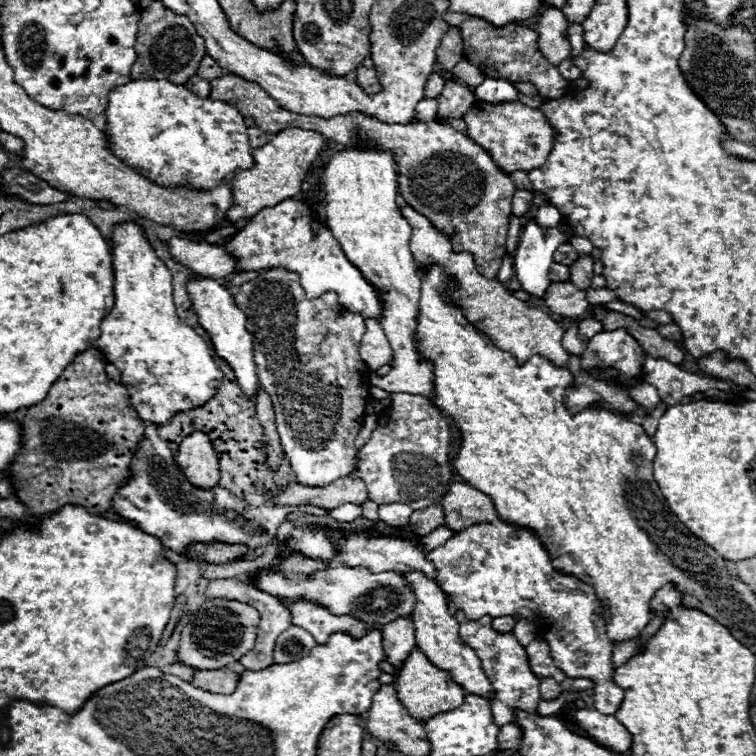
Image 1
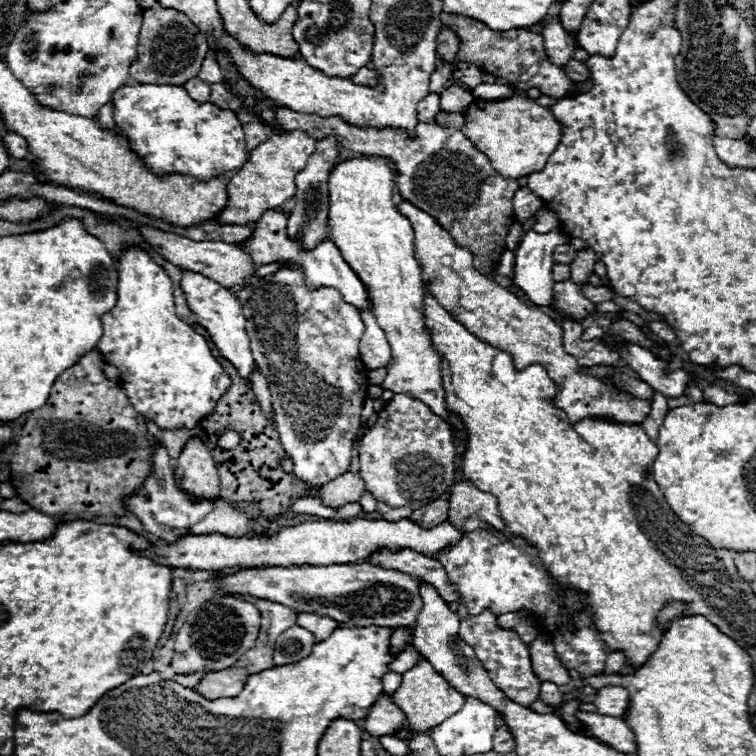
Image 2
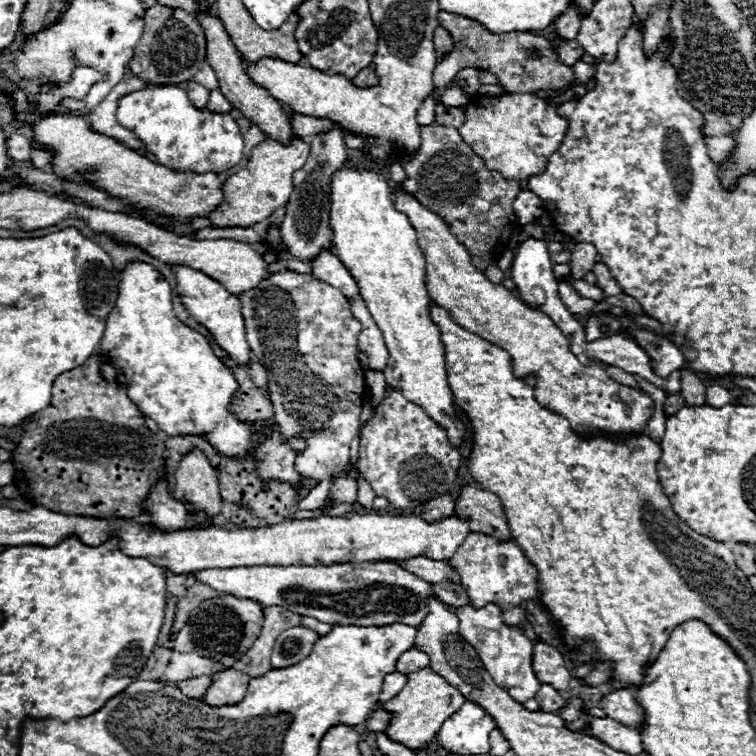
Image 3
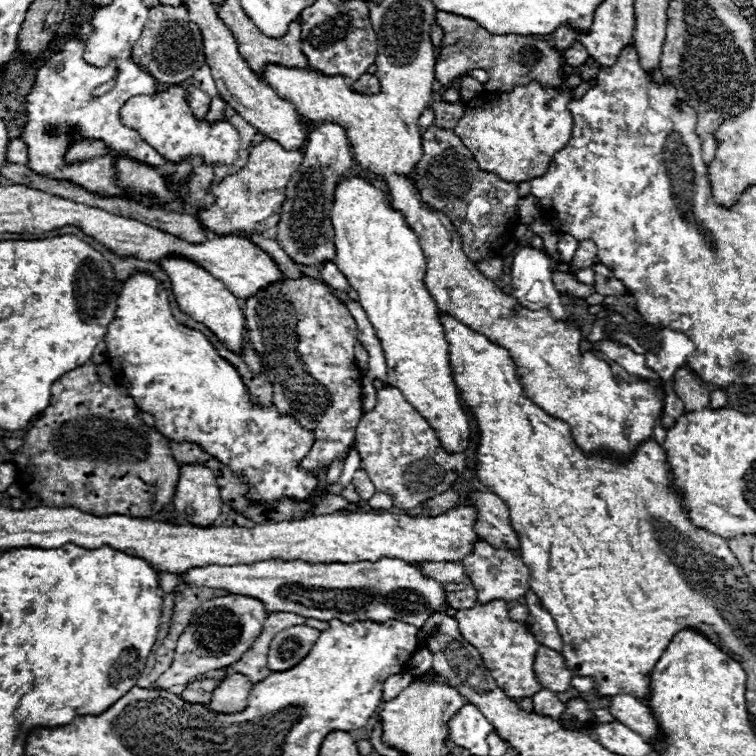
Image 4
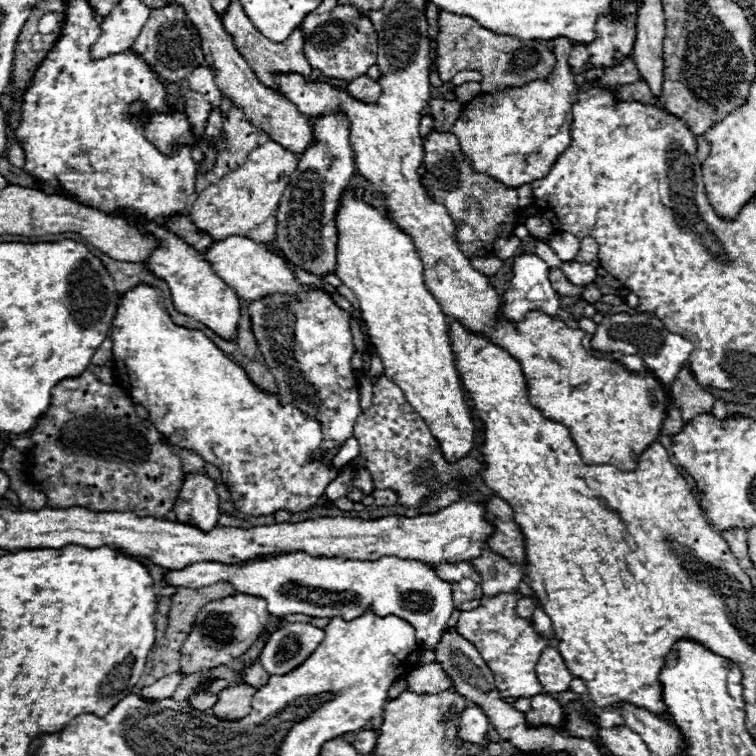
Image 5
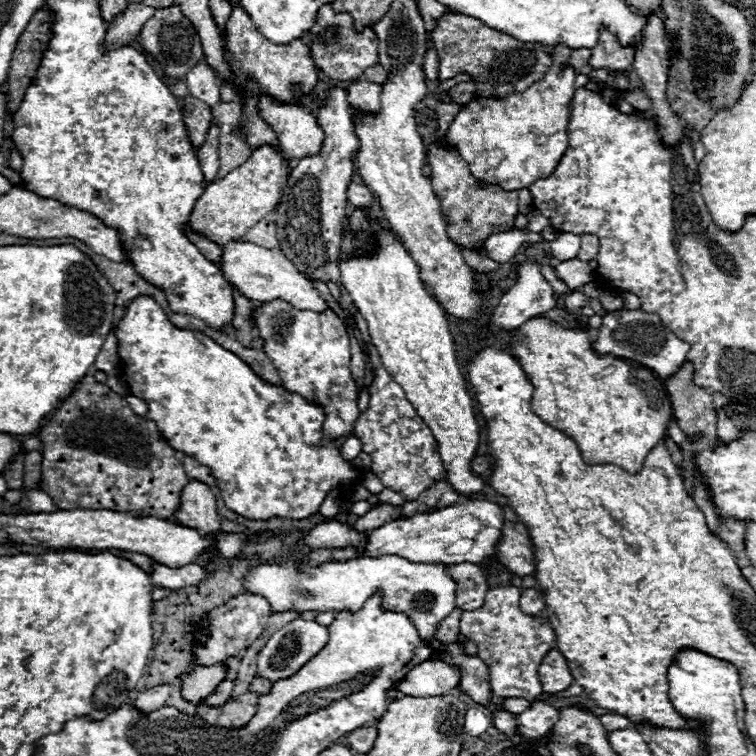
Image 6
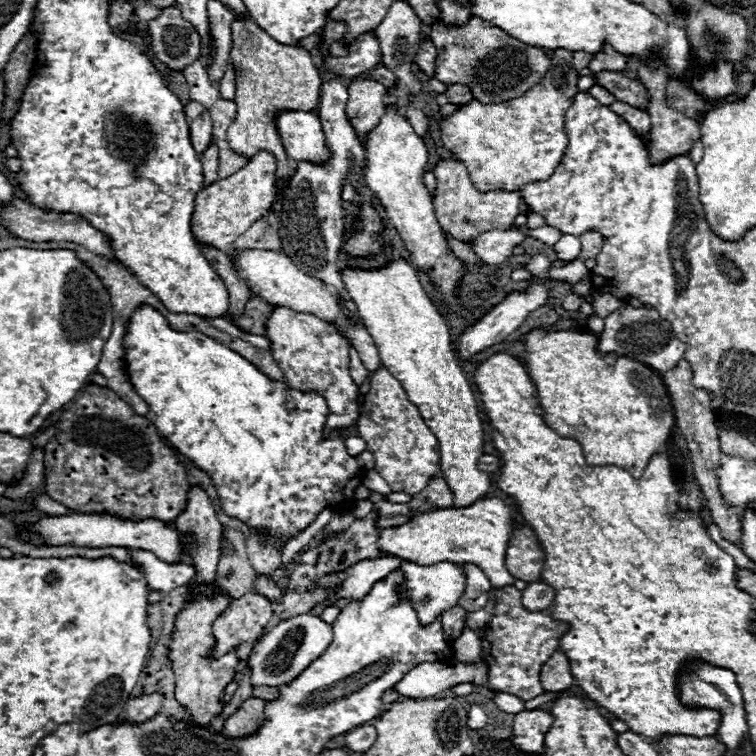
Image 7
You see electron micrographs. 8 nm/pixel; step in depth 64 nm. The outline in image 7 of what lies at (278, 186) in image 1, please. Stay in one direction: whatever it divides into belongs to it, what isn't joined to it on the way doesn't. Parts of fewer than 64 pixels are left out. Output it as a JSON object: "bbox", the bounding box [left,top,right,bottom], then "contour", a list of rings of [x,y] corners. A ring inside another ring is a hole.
{"bbox":[192,152,276,252],"contour":[[[258,152],[254,158],[248,160],[244,168],[240,168],[236,174],[218,180],[198,192],[198,198],[194,200],[194,214],[192,214],[192,236],[198,244],[208,244],[212,248],[218,248],[222,252],[228,250],[228,246],[244,234],[256,220],[266,216],[266,212],[272,206],[274,200],[274,172],[276,172],[276,160],[268,152]]]}

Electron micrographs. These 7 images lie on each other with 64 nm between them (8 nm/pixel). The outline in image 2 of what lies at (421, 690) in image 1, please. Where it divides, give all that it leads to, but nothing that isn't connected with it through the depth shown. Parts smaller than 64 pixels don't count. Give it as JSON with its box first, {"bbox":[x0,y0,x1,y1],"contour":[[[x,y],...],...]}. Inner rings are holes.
{"bbox":[392,660,466,738],"contour":[[[428,660],[418,662],[416,668],[402,674],[402,686],[392,694],[392,702],[406,714],[408,730],[398,730],[398,738],[410,738],[412,734],[430,732],[432,726],[438,726],[444,722],[446,716],[458,712],[464,704],[466,696],[460,694],[456,688],[452,688],[432,666]]]}

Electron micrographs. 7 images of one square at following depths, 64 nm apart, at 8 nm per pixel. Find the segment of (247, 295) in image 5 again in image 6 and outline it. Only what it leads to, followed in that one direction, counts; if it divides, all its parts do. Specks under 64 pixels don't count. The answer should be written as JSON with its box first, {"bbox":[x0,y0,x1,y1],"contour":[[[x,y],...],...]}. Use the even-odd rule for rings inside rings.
{"bbox":[222,240,330,312],"contour":[[[234,240],[226,244],[222,252],[222,274],[252,302],[272,302],[274,298],[282,298],[284,302],[294,304],[298,310],[302,308],[314,312],[324,312],[330,306],[328,300],[324,300],[322,294],[314,288],[314,284],[302,272],[298,272],[280,250],[266,250],[250,242]]]}

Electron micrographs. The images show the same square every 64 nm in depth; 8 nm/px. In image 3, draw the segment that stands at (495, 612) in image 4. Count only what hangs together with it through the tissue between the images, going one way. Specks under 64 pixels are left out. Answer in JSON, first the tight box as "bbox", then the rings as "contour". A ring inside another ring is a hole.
{"bbox":[456,604,540,704],"contour":[[[488,604],[484,608],[472,608],[472,606],[462,606],[456,608],[456,616],[460,620],[460,634],[470,642],[494,682],[502,686],[510,698],[516,702],[524,704],[526,700],[534,698],[536,692],[540,690],[540,682],[532,670],[532,652],[534,652],[534,642],[522,634],[518,626],[506,626],[502,622],[502,608],[498,604]]]}

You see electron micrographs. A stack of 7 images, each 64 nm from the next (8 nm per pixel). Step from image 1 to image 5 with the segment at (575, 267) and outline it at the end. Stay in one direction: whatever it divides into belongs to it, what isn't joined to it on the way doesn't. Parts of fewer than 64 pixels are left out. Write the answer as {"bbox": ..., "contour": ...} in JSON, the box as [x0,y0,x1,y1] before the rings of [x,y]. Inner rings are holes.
{"bbox":[574,236,598,264],"contour":[[[586,236],[580,240],[580,250],[574,260],[580,264],[590,264],[596,260],[596,254],[598,254],[598,242],[592,236]]]}

